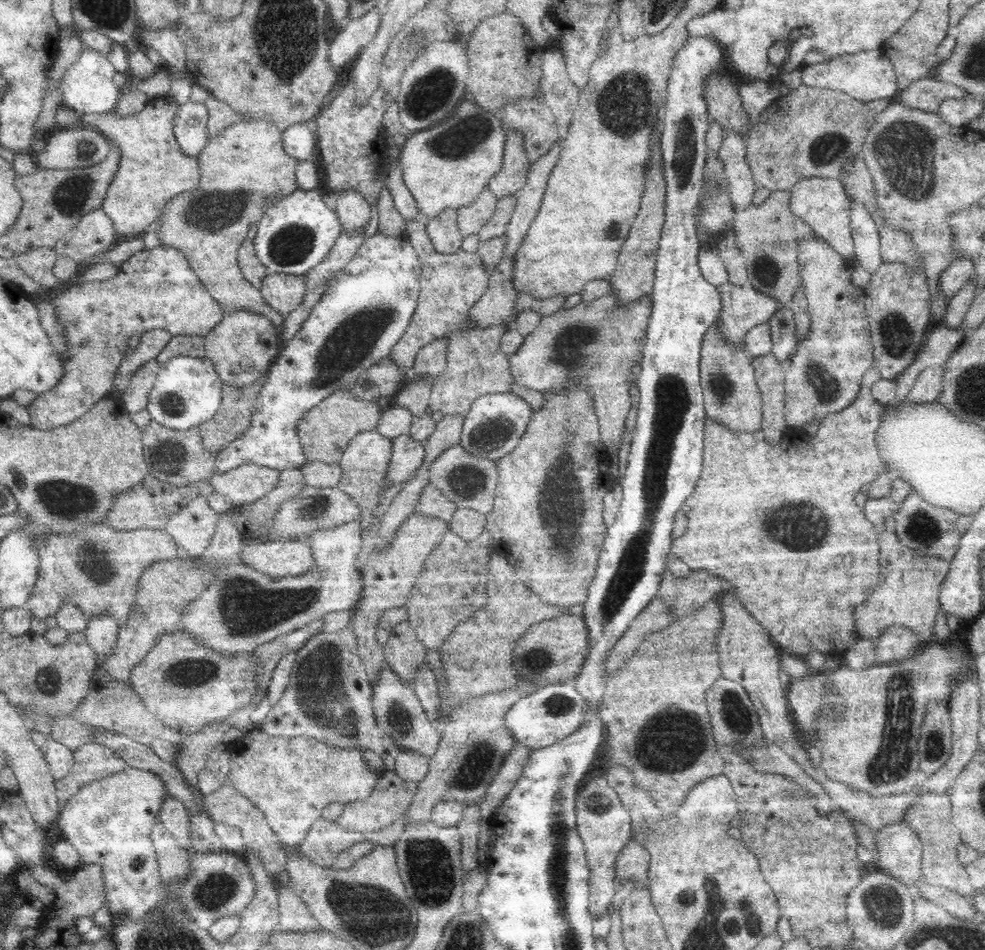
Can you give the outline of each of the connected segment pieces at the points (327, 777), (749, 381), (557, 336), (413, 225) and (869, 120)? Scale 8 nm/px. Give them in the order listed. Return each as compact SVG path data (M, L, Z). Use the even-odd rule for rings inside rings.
M257 726L244 734L244 748L232 752L230 770L227 784L232 785L242 796L248 797L256 807L264 812L268 818L268 825L272 826L274 833L278 834L280 841L288 847L300 846L300 840L308 834L310 826L320 818L322 810L330 802L350 802L364 800L375 787L379 778L386 772L386 768L376 774L363 758L362 749L346 749L327 746L324 742L307 736L288 738L285 736L272 736L264 733Z
M718 322L705 332L700 357L700 382L703 390L706 418L714 418L732 432L754 432L761 428L763 404L756 382L753 356L746 350L726 343L718 333Z
M608 293L590 301L587 305L581 301L572 308L557 310L551 315L543 316L534 331L525 336L524 344L518 348L518 352L509 357L510 372L515 383L543 393L552 388L558 390L578 384L587 386L596 411L602 442L619 454L622 448L629 447L630 431L625 428L625 422L633 406L629 393L631 388L628 385L628 374L632 372L634 364L642 360L652 309L651 295L644 295L629 305L620 305L618 297L614 293Z
M418 214L407 223L404 232L414 245L422 268L416 310L408 328L389 354L393 364L406 371L413 368L415 356L421 348L430 341L447 336L462 320L468 318L471 308L487 289L491 275L485 273L484 264L477 253L466 252L461 248L452 254L439 253L428 236L428 221L427 216Z
M802 83L786 96L778 97L763 110L750 136L746 137L747 161L754 176L756 190L762 187L773 190L791 190L802 179L830 178L839 180L847 176L845 167L852 163L866 142L874 119L889 104L891 98L862 102L837 90L806 86Z

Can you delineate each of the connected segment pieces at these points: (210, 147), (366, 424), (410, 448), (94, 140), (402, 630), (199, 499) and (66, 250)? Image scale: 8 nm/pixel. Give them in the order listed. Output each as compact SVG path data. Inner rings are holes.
M250 119L225 128L222 134L212 137L212 140L208 138L206 148L197 158L200 166L198 190L174 196L157 218L161 222L160 229L157 230L161 244L177 248L185 254L190 267L203 282L205 289L223 308L224 313L240 309L260 313L268 317L277 327L285 320L285 315L275 311L262 297L260 289L246 281L239 266L238 250L240 244L246 240L250 226L258 225L264 213L275 203L299 189L295 176L299 161L284 151L282 136L280 129L270 121Z
M350 387L334 391L315 408L306 412L296 426L296 433L306 453L306 462L320 460L328 464L338 463L349 442L359 432L376 429L381 415L376 401L354 397Z
M409 433L393 439L393 450L386 475L392 486L404 484L422 466L426 456L426 441L416 441Z
M74 125L53 134L40 153L31 157L42 170L87 168L106 160L112 144L95 128Z
M408 621L390 631L389 642L383 646L385 663L405 683L413 685L418 668L427 664L427 648L417 638Z
M198 495L186 507L168 518L164 529L182 554L199 557L209 545L218 519L219 513L210 507L207 498Z
M98 208L82 216L78 224L62 235L54 246L56 256L72 257L76 262L110 251L118 238L109 216Z

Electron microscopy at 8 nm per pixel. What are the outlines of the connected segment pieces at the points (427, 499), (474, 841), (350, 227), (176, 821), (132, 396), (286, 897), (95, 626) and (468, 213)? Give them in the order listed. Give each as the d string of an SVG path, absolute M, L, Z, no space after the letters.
M432 482L423 488L415 506L415 512L432 518L440 518L440 520L448 523L451 522L453 514L457 510L457 504L448 500Z
M467 805L463 810L460 822L457 822L461 836L461 863L463 871L469 872L479 865L476 850L478 850L478 832L480 830L480 805Z
M356 190L338 194L337 215L342 223L342 232L353 233L364 229L370 220L371 204Z
M167 794L161 804L157 820L177 840L180 848L185 848L189 852L193 851L190 840L190 811L181 800Z
M152 359L132 374L126 390L120 397L128 413L138 413L147 409L149 394L161 365L156 359Z
M287 886L278 888L279 921L275 930L282 932L321 930L306 903Z
M108 615L89 618L85 634L97 659L108 657L116 649L119 630L118 623Z
M486 188L476 198L474 204L470 204L470 206L464 208L458 208L456 210L457 225L461 234L465 237L478 233L480 228L492 218L497 202L497 197L490 189Z

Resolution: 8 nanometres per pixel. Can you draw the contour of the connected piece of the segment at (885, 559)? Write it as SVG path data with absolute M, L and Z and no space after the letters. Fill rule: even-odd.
M891 528L879 529L880 574L874 592L854 612L855 626L860 636L878 638L892 626L910 628L921 640L930 640L939 614L939 590L950 570L950 563L940 557L920 555L900 543Z

